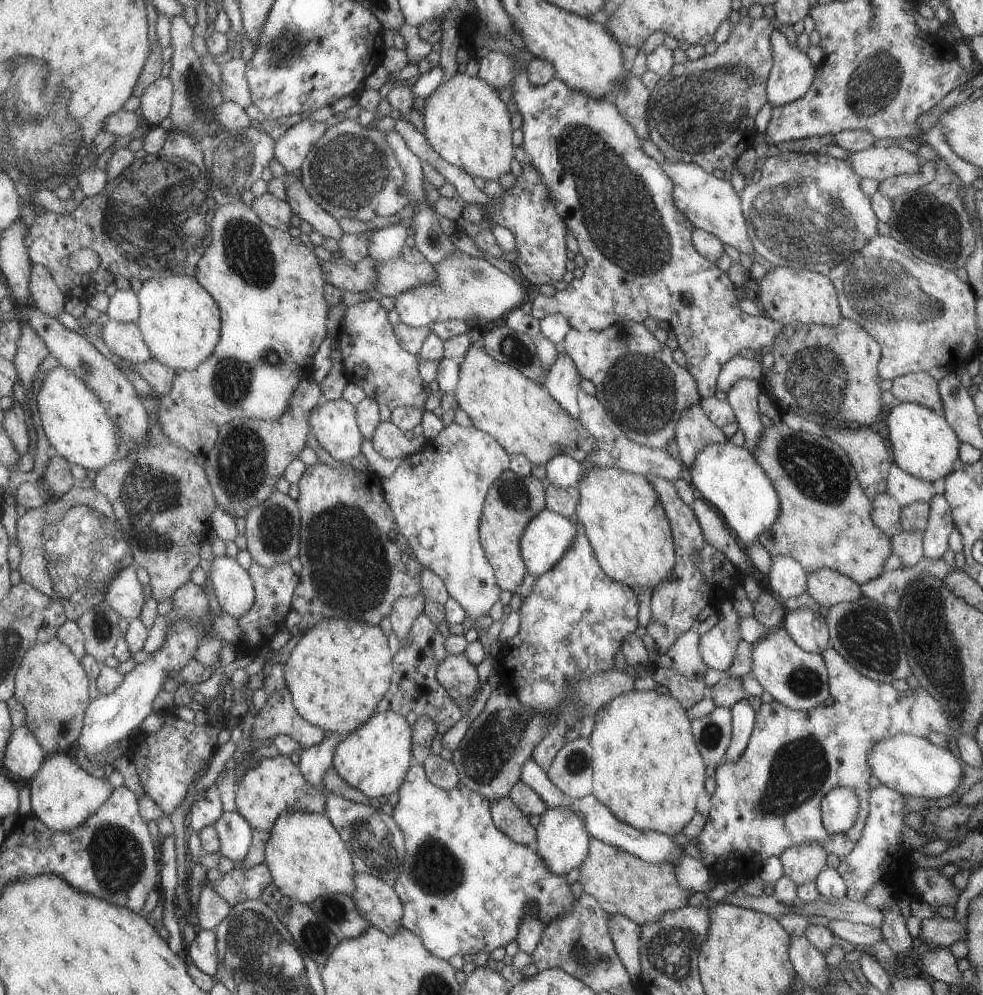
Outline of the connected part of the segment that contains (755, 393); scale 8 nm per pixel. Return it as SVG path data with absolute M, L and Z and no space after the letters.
M740 378L727 391L727 401L736 412L737 423L745 436L744 447L753 453L764 427L760 419L758 396L763 392L760 380Z

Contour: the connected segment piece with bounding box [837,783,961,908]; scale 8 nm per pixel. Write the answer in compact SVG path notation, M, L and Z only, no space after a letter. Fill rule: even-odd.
M880 784L869 798L871 813L862 833L861 840L852 853L840 859L837 871L847 884L847 897L853 901L863 901L876 882L884 882L898 896L906 894L912 901L926 902L935 908L955 906L961 892L956 890L953 878L940 874L937 868L922 868L914 860L914 849L906 848L904 840L904 816L909 813L905 794Z

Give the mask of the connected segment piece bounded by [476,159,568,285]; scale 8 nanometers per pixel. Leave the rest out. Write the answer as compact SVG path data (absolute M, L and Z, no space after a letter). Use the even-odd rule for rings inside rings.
M529 159L521 166L522 173L516 177L514 186L506 188L500 198L492 198L490 206L476 205L482 213L482 220L490 220L492 228L499 225L514 235L516 248L511 260L516 272L532 284L554 285L566 274L566 226L562 226L562 216L556 212L556 204L541 172Z

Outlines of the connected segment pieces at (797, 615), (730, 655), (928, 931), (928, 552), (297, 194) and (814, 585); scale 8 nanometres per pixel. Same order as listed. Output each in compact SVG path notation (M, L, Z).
M808 606L786 610L782 626L802 650L821 653L829 647L829 628L824 616Z
M726 600L718 611L720 613L718 622L700 636L700 647L706 666L723 673L733 664L742 636L738 626L740 618L732 602Z
M936 915L930 919L920 920L920 931L922 933L918 937L923 944L950 947L954 942L966 939L967 929L957 918L946 919Z
M937 494L929 503L929 524L923 533L923 557L938 560L949 548L950 534L956 522L944 494Z
M286 172L284 181L286 186L285 201L289 202L293 213L301 220L306 220L322 236L326 238L331 236L334 240L339 241L344 234L338 225L339 220L328 214L317 202L314 202L314 199L304 188L298 173Z
M830 568L814 570L807 577L806 592L826 608L838 603L855 603L863 595L861 585Z

